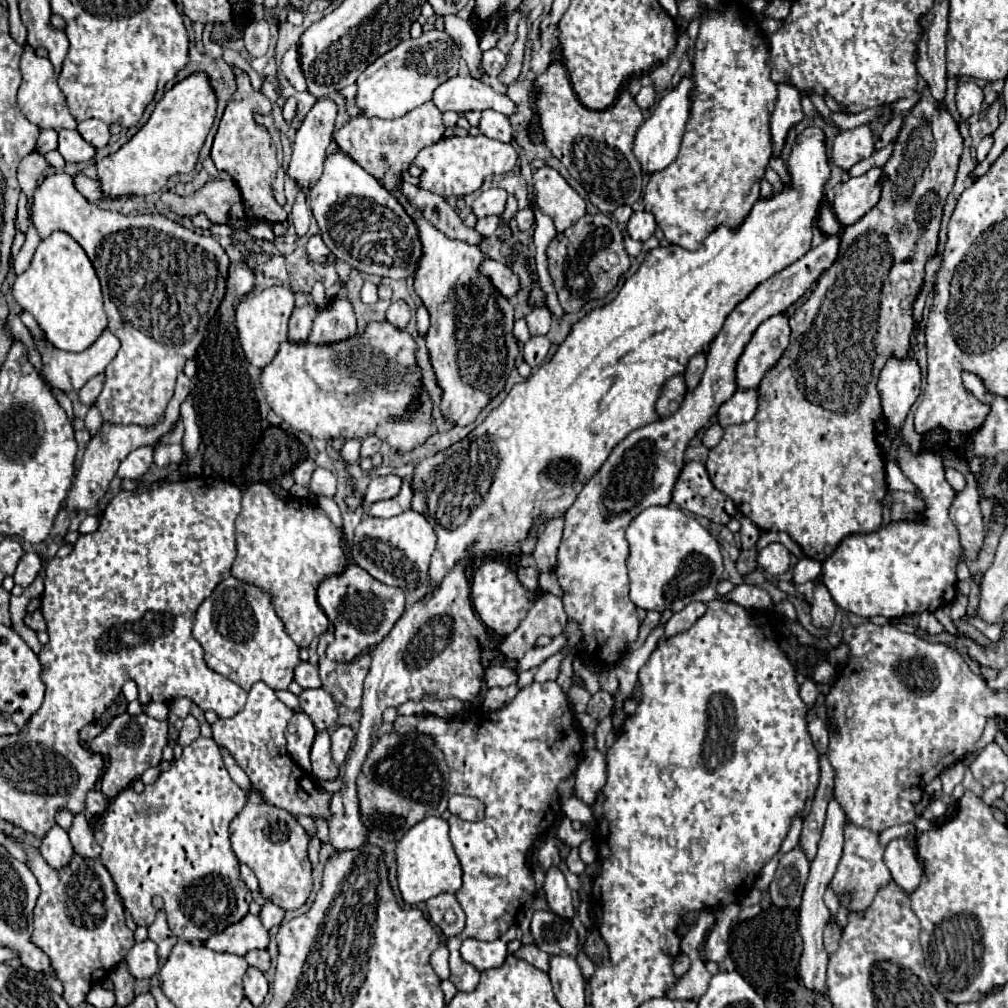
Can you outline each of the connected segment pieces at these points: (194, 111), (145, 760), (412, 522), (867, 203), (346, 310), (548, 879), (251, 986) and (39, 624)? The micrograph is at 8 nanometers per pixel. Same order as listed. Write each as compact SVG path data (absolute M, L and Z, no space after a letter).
M197 71L175 83L155 105L149 121L117 153L97 163L99 181L109 199L121 195L149 195L159 191L171 175L191 173L197 165L199 151L215 121L217 97L209 75Z
M121 713L117 717L113 717L111 723L89 743L89 749L93 753L99 753L107 759L107 767L101 777L101 793L107 799L117 797L145 769L149 769L161 761L161 751L165 745L167 745L167 721L153 719L147 713L141 713L141 715Z
M407 509L391 519L377 519L377 517L363 519L355 529L351 557L355 565L363 567L377 581L399 587L403 591L405 589L413 591L427 583L427 567L435 551L435 545L437 537L433 527L427 525L427 519L421 513Z
M881 167L869 169L861 177L851 177L841 183L835 193L835 215L843 227L859 221L869 209L873 209L881 197L883 171Z
M333 297L329 305L313 321L309 341L331 343L331 341L341 341L343 337L351 337L355 333L357 333L357 323L351 301L343 297Z
M549 867L545 873L545 895L547 903L553 913L559 913L561 917L571 919L573 917L573 903L571 903L571 889L567 887L565 875L559 867Z
M249 967L245 977L243 977L243 987L245 987L245 997L257 1007L263 1003L265 995L267 995L267 979L265 975L255 969L255 967Z
M39 609L25 615L25 625L29 625L33 631L45 631L47 629L47 623L45 623L45 619L43 619Z

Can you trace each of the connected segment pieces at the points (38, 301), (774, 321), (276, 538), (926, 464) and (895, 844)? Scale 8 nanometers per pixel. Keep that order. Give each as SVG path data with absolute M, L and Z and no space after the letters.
M53 231L39 243L29 269L21 273L13 285L13 297L23 311L35 317L47 339L63 351L85 351L107 327L101 285L95 269L81 245L65 231Z
M785 313L773 315L763 321L747 343L737 363L739 389L757 387L763 373L783 355L789 345L789 317Z
M253 483L249 489L245 489L241 505L243 505L241 513L235 519L237 557L233 561L231 573L241 581L267 589L273 595L275 611L281 617L289 637L299 647L309 647L309 643L321 633L325 633L329 627L329 619L325 611L321 609L321 605L317 603L317 587L323 579L337 575L345 569L347 561L345 561L345 551L341 545L343 535L318 505L298 503L297 506L297 503L285 503L283 499L277 499L275 493L265 483Z
M891 427L891 449L887 457L917 487L925 509L917 521L893 521L875 533L845 537L823 563L821 573L825 573L823 583L841 609L859 617L883 615L899 619L903 615L935 611L955 599L955 569L961 557L961 545L957 527L949 519L949 507L957 493L945 479L941 455L933 449L913 453L903 441L901 431Z
M907 833L903 837L897 837L889 841L885 847L883 855L885 865L891 871L893 881L907 893L913 893L919 887L923 867L917 859L917 849L915 849L915 833Z

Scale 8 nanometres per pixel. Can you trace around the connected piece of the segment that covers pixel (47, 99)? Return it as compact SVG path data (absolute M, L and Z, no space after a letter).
M31 45L23 47L21 73L23 73L23 81L21 81L21 87L17 91L17 105L19 105L21 113L31 123L35 123L39 129L55 129L55 131L77 129L77 121L69 113L67 101L65 101L65 97L57 85L57 73L53 71L51 61L45 57L39 57Z

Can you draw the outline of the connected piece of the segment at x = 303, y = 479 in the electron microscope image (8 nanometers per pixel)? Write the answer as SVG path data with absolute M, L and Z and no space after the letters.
M301 461L295 469L293 469L293 477L295 477L295 483L299 483L299 485L303 485L303 487L307 487L309 489L310 481L311 481L311 473L315 471L315 461Z

